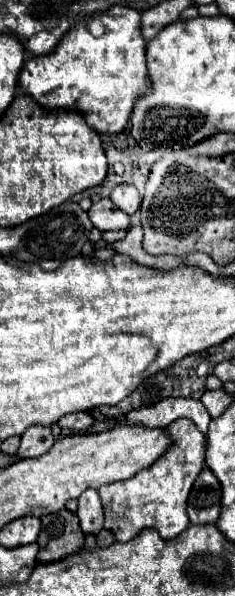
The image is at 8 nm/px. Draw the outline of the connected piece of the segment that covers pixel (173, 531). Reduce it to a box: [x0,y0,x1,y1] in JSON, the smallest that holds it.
[99,418,205,542]

